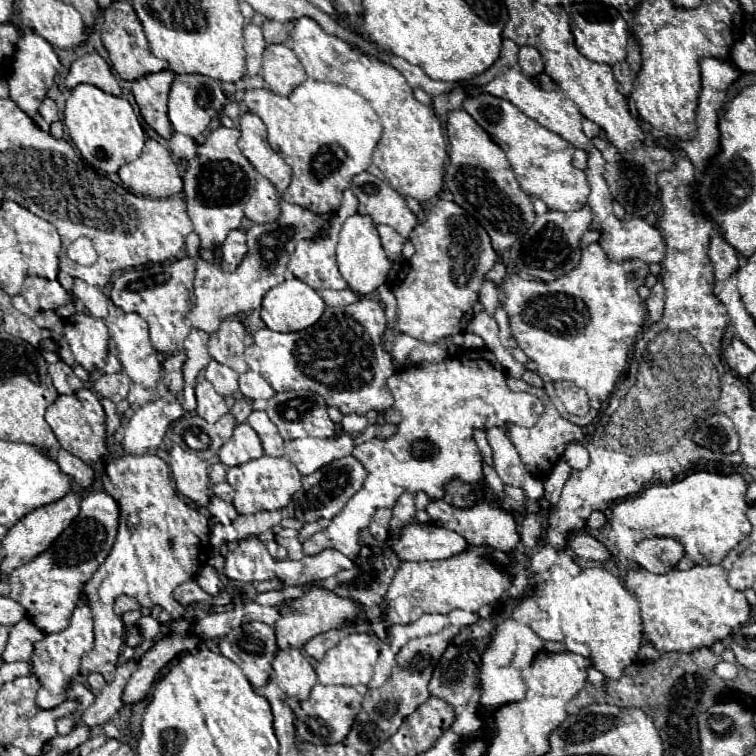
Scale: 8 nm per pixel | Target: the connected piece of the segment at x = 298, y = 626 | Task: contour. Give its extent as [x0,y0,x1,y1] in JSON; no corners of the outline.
[275,588,359,648]

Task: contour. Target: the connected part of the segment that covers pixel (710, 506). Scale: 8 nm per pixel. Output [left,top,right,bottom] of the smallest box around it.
[605,472,751,564]

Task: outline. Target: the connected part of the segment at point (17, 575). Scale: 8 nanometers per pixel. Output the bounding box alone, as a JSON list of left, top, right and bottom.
[9,492,119,634]

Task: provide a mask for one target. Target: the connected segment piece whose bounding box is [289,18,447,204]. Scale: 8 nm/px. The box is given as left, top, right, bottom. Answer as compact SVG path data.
M311 18L295 20L293 28L289 30L289 38L289 46L297 54L309 78L341 84L355 90L377 114L377 120L383 126L383 136L375 146L373 164L383 172L393 190L401 198L415 198L421 204L435 198L444 187L447 146L443 128L433 108L415 100L411 86L405 82L403 74L373 56L353 50L341 38L323 32L321 26Z

